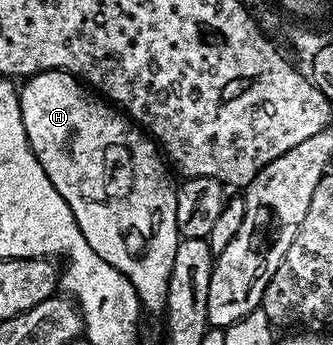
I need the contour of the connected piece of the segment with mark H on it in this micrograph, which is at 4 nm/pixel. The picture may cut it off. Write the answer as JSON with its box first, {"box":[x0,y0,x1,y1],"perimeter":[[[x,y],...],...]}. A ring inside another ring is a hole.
{"box":[19,68,179,313],"perimeter":[[[52,68],[46,72],[37,72],[20,85],[19,95],[23,126],[27,130],[27,138],[31,142],[33,153],[39,158],[47,178],[51,178],[55,190],[59,190],[59,194],[67,202],[71,214],[75,214],[75,222],[79,226],[79,230],[83,230],[83,238],[87,238],[87,246],[91,246],[91,250],[95,250],[95,254],[99,254],[99,258],[103,258],[103,262],[115,266],[115,270],[119,270],[129,279],[131,286],[135,286],[135,294],[146,313],[164,313],[167,294],[169,293],[169,279],[171,278],[171,270],[175,266],[175,254],[179,243],[177,223],[175,222],[178,185],[173,184],[172,178],[169,177],[170,165],[167,163],[157,141],[146,135],[120,107],[114,106],[110,101],[102,98],[94,89],[86,86],[78,77],[72,76],[70,72],[61,72],[58,68]]]}

